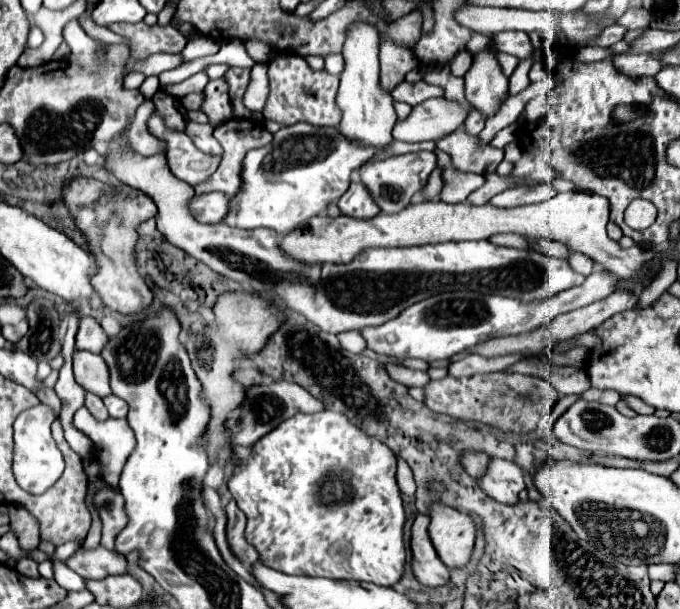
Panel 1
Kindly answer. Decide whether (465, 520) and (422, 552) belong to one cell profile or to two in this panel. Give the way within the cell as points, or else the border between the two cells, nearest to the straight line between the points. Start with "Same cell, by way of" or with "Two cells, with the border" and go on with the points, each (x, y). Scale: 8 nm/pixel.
Two cells, with the border (426, 514), (430, 520), (428, 533), (431, 537), (431, 542), (439, 558), (450, 569)

